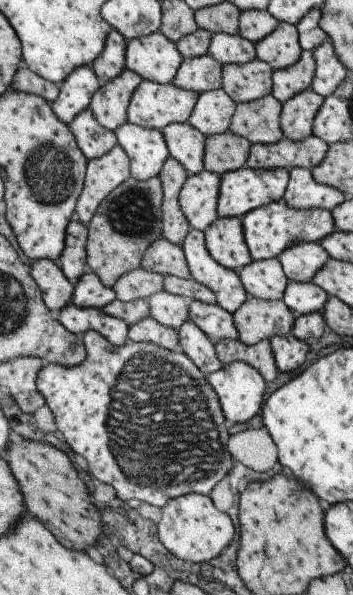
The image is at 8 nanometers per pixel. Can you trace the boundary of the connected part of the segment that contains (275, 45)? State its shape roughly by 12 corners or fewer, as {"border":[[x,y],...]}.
{"border":[[280,22],[257,42],[256,59],[285,70],[303,50],[296,25]]}

